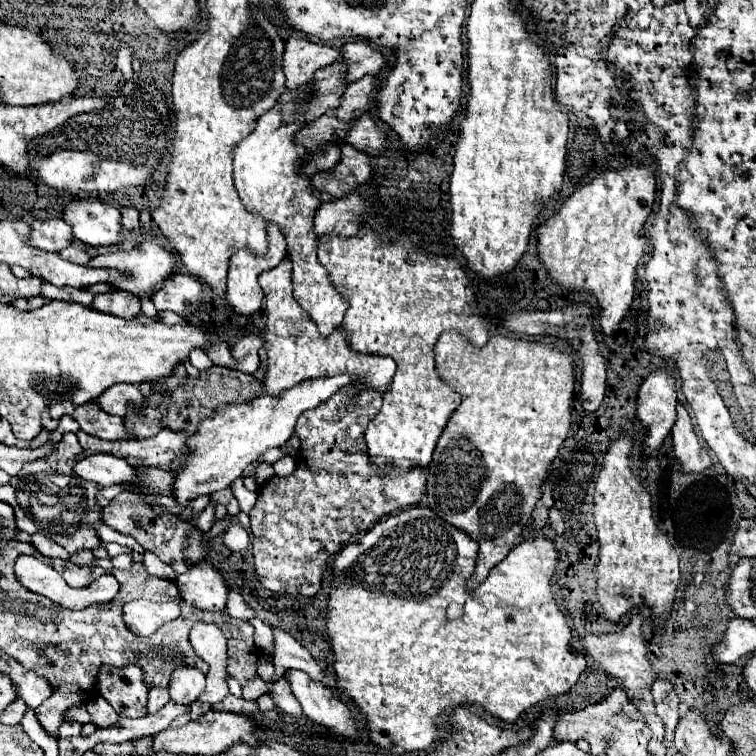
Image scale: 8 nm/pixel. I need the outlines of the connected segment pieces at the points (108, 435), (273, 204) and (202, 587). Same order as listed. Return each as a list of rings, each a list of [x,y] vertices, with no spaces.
[[[86,403],[74,409],[72,419],[78,421],[80,429],[86,433],[92,433],[100,439],[124,439],[126,429],[122,423],[122,417],[108,415],[96,407],[96,403]]]
[[[302,85],[296,91],[286,91],[276,107],[260,117],[256,129],[236,145],[234,157],[234,185],[238,197],[242,199],[244,207],[262,217],[266,223],[274,223],[280,227],[282,235],[286,237],[288,259],[292,261],[292,289],[296,303],[308,313],[308,317],[318,325],[322,337],[328,337],[344,319],[348,303],[334,291],[332,283],[328,281],[328,273],[320,267],[316,259],[316,245],[318,239],[312,229],[312,213],[316,213],[320,201],[312,195],[312,181],[300,173],[302,157],[306,149],[294,143],[294,133],[304,127],[304,123],[290,123],[284,125],[280,117],[280,107],[288,101],[306,101],[310,97],[310,85]]]
[[[198,563],[188,573],[176,577],[176,585],[180,597],[196,609],[224,611],[226,607],[228,585],[224,577],[208,563]]]

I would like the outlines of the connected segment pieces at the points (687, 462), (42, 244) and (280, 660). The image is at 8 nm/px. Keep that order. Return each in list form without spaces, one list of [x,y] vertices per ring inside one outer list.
[[[678,405],[678,417],[676,423],[670,431],[672,435],[672,457],[678,463],[680,473],[702,473],[704,469],[708,469],[712,465],[708,451],[702,447],[700,439],[696,437],[692,423],[690,423],[690,415],[684,409],[684,405]]]
[[[62,219],[34,221],[30,225],[28,245],[40,251],[60,251],[72,243],[72,229]]]
[[[274,629],[274,651],[272,651],[272,665],[276,667],[278,675],[284,675],[288,669],[300,669],[308,673],[314,681],[322,681],[324,673],[318,667],[318,663],[312,659],[312,655],[284,629]]]

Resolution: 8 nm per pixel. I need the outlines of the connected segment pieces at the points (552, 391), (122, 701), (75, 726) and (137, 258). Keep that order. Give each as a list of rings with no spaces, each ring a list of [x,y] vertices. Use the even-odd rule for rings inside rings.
[[[448,331],[438,339],[434,347],[434,361],[438,377],[460,393],[462,403],[452,413],[436,445],[428,467],[426,497],[428,507],[442,521],[478,541],[478,563],[472,579],[466,581],[466,589],[472,591],[512,551],[532,517],[534,505],[540,499],[540,485],[544,483],[546,471],[558,455],[572,423],[570,403],[574,397],[574,367],[572,357],[560,353],[552,345],[498,335],[482,349],[476,349],[456,331]]]
[[[138,665],[124,669],[108,667],[100,671],[100,695],[116,709],[118,715],[136,719],[146,715],[148,689]]]
[[[64,721],[58,729],[58,737],[70,737],[70,735],[80,735],[82,725],[76,721]]]
[[[144,237],[142,243],[132,249],[132,251],[112,251],[112,253],[102,253],[94,259],[88,261],[88,267],[100,267],[100,269],[116,269],[120,271],[120,277],[114,279],[112,283],[108,283],[110,287],[114,289],[124,289],[124,291],[130,291],[130,293],[136,293],[140,299],[151,298],[149,292],[151,288],[164,281],[166,277],[170,277],[172,269],[174,269],[174,255],[168,253],[166,249],[162,249],[160,245],[156,245],[154,237]],[[128,275],[132,275],[132,279],[128,279]],[[142,287],[142,289],[138,289]]]

